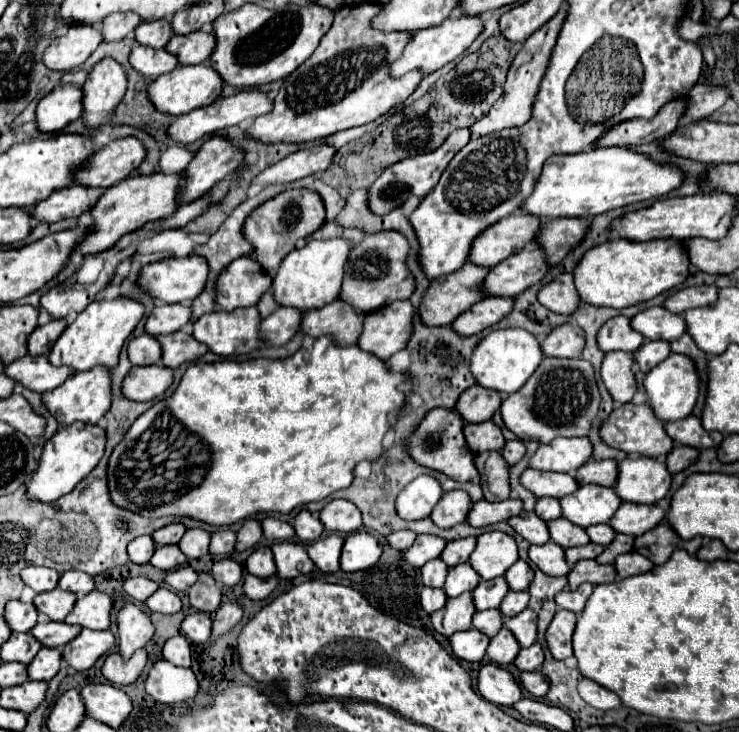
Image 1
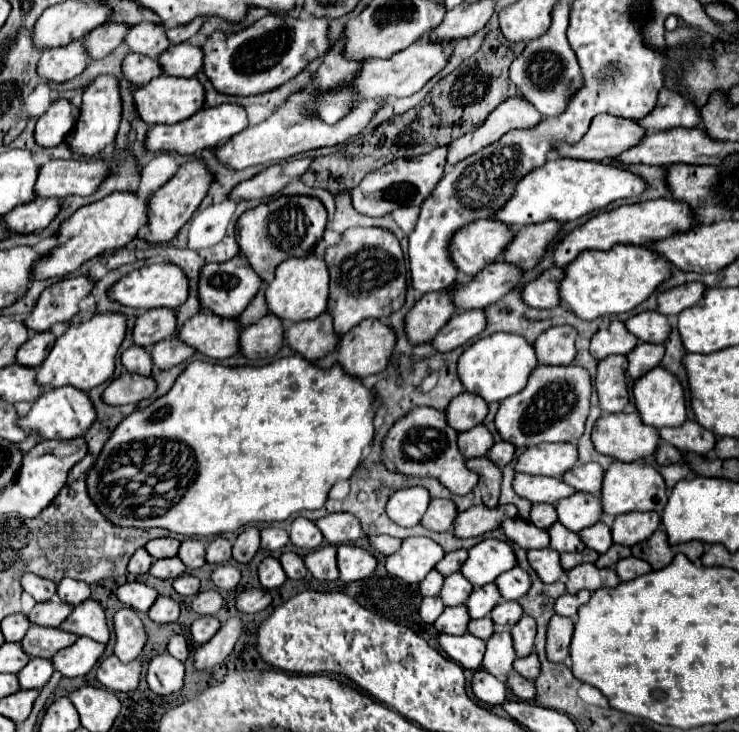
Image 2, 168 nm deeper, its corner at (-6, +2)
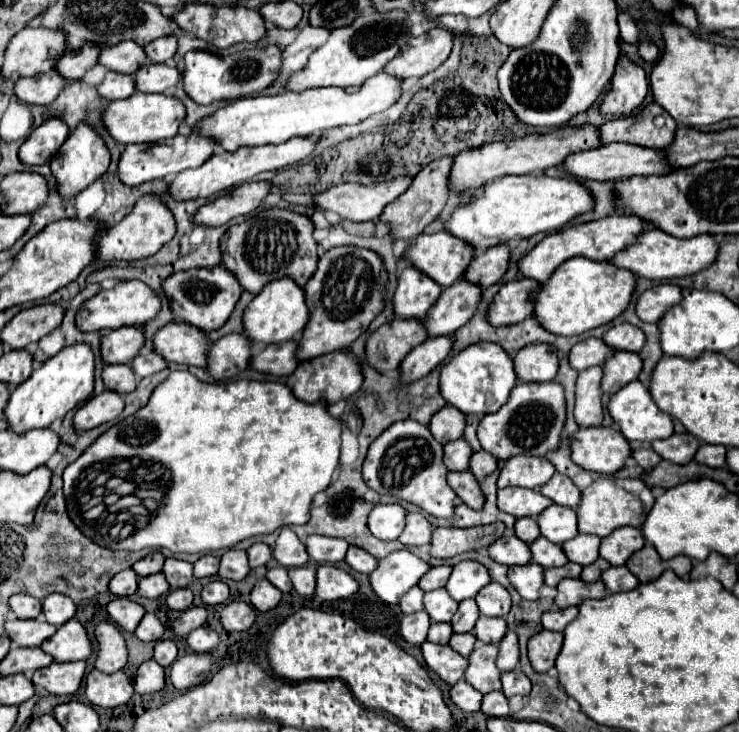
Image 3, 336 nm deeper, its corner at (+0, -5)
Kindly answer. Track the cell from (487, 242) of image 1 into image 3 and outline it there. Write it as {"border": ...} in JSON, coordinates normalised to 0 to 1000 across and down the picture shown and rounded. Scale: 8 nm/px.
{"border":[[[593,316],[585,321],[568,321],[547,346],[547,354],[585,378],[593,389],[606,392],[628,376],[628,365],[633,365],[639,348],[639,337],[633,332],[622,332],[617,321],[606,321],[606,316]]]}

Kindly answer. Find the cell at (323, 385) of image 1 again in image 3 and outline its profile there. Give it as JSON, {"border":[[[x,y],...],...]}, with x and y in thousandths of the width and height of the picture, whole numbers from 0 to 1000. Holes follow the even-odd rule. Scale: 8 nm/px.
{"border":[[[233,507],[230,515],[217,523],[200,553],[192,556],[187,564],[176,567],[173,572],[157,578],[143,592],[138,592],[122,611],[114,616],[100,633],[95,633],[87,643],[87,676],[89,690],[97,712],[108,720],[108,725],[122,734],[127,742],[138,747],[149,747],[154,753],[171,750],[171,753],[187,753],[192,747],[217,750],[225,747],[235,755],[284,755],[295,750],[309,750],[319,745],[327,736],[344,734],[344,731],[360,731],[368,728],[376,720],[387,717],[411,717],[419,709],[419,687],[428,673],[438,671],[447,660],[447,652],[452,649],[457,638],[460,624],[460,594],[463,594],[465,578],[457,570],[449,570],[444,564],[444,553],[438,551],[411,551],[395,540],[395,531],[376,520],[346,520],[346,518],[322,518],[322,520],[298,520],[298,523],[279,523],[268,520],[257,507]],[[149,654],[171,654],[171,660],[181,663],[181,671],[176,676],[162,676],[162,668],[149,671],[143,668],[143,660]]]}

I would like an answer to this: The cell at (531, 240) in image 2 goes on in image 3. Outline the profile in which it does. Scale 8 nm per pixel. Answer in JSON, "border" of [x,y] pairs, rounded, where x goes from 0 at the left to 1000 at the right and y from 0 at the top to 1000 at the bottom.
{"border":[[[682,332],[682,337],[663,337],[660,343],[647,343],[631,370],[631,381],[639,387],[647,387],[652,392],[674,387],[690,359],[690,337]]]}

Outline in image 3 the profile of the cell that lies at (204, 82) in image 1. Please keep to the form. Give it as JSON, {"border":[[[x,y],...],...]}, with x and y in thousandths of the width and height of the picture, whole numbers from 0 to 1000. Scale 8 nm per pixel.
{"border":[[[184,124],[173,135],[152,138],[141,152],[141,168],[146,173],[146,182],[165,198],[219,193],[219,190],[235,187],[241,182],[241,173],[249,168],[249,163],[252,163],[249,141],[241,133],[222,130],[222,127]]]}

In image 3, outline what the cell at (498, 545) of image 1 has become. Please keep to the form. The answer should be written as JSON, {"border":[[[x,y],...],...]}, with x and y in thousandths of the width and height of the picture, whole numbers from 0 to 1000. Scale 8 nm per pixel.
{"border":[[[631,764],[631,766],[622,766],[620,772],[614,772],[614,780],[604,796],[604,805],[612,813],[612,818],[617,818],[622,824],[633,816],[644,816],[650,810],[650,805],[658,802],[663,794],[666,794],[666,788],[652,769]]]}

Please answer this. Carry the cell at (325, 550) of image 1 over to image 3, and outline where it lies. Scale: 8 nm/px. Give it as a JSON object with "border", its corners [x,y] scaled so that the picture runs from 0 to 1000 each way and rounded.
{"border":[[[417,769],[411,775],[392,775],[390,777],[392,794],[406,813],[422,813],[428,807],[428,772]]]}

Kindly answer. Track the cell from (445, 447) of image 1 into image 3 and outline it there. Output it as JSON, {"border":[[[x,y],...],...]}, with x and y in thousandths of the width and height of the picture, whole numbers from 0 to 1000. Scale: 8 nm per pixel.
{"border":[[[558,572],[536,575],[512,600],[503,602],[490,649],[498,665],[503,665],[506,671],[563,687],[576,701],[601,709],[614,701],[614,684],[620,676],[604,660],[606,641],[601,638],[598,622],[598,608],[585,597],[576,581]]]}

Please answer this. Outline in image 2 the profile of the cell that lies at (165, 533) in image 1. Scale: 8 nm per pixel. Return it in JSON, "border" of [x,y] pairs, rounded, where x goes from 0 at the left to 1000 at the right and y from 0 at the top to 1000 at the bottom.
{"border":[[[211,735],[211,738],[203,738],[195,749],[208,765],[217,765],[217,762],[238,760],[241,746],[244,746],[244,740],[235,735]]]}

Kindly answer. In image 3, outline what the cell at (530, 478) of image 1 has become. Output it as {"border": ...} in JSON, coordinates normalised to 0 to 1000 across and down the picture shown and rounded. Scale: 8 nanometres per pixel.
{"border":[[[685,665],[674,671],[674,693],[690,704],[698,704],[701,709],[725,706],[744,690],[747,690],[747,682],[731,676],[728,668]]]}

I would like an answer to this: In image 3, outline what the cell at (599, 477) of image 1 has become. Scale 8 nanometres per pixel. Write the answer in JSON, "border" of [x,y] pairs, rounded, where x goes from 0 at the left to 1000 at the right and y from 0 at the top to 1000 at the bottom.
{"border":[[[752,646],[739,663],[733,663],[731,673],[744,679],[752,690],[779,695],[785,687],[785,668],[774,660],[769,649],[760,649],[760,646]]]}

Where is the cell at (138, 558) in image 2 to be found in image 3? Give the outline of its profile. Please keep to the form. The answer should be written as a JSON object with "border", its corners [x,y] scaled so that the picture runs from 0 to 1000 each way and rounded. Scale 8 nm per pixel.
{"border":[[[168,777],[149,794],[149,807],[160,816],[173,816],[187,807],[187,786],[179,777]]]}

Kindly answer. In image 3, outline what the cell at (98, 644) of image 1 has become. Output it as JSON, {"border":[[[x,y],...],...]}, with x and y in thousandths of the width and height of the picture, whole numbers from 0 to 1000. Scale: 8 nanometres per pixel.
{"border":[[[116,903],[103,906],[68,906],[65,911],[49,914],[43,922],[46,936],[57,936],[65,947],[73,949],[97,949],[114,925]]]}

